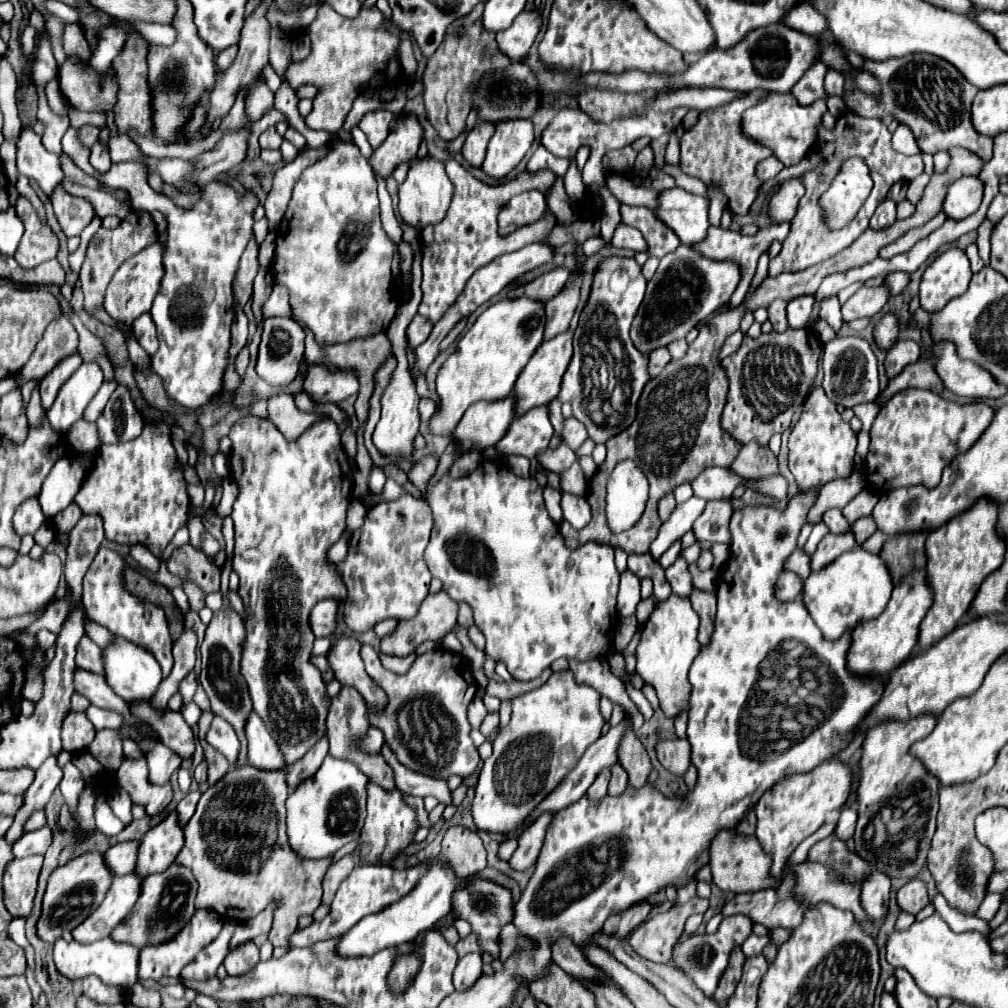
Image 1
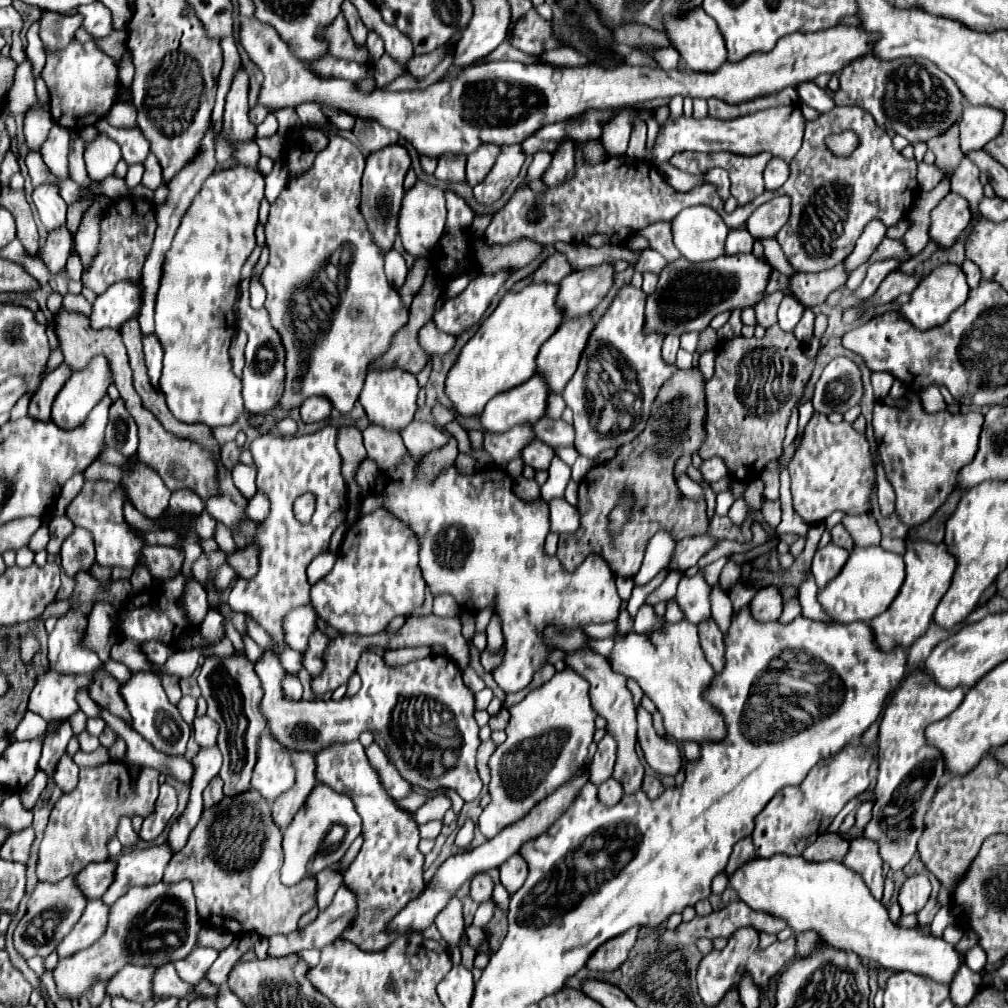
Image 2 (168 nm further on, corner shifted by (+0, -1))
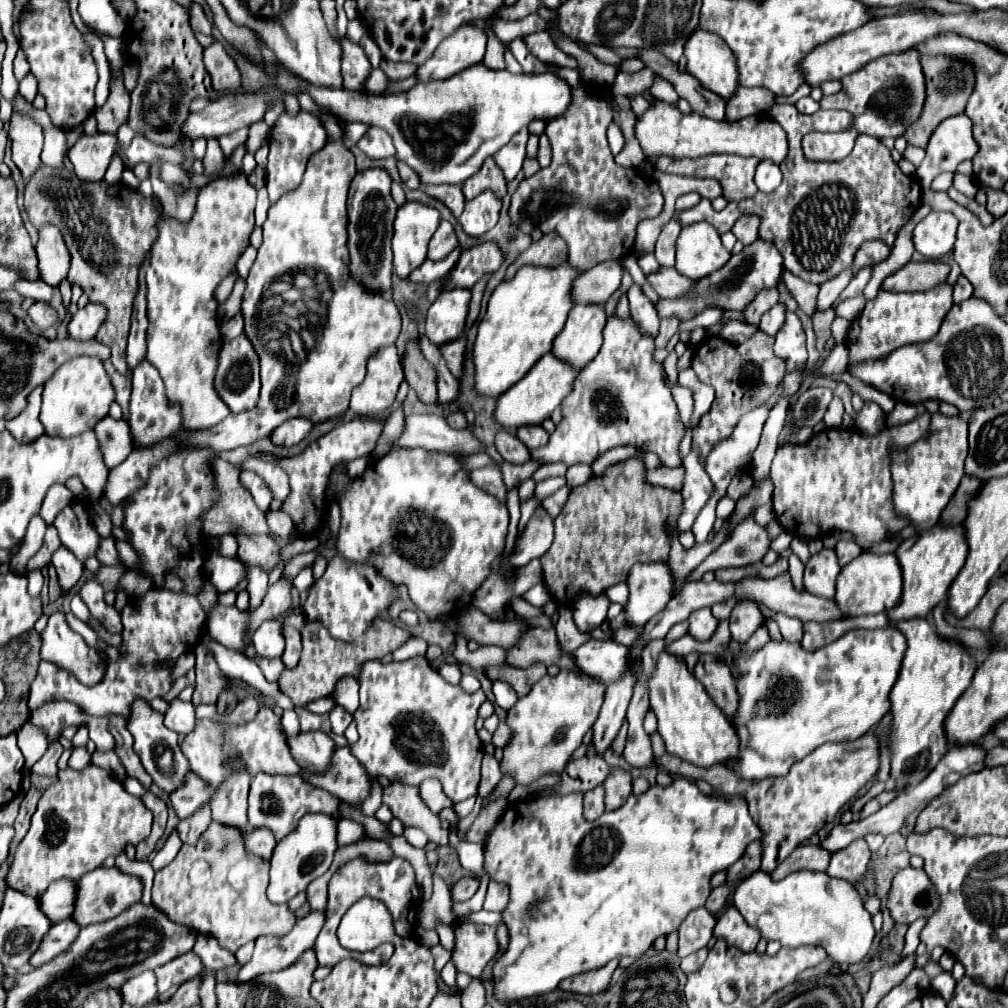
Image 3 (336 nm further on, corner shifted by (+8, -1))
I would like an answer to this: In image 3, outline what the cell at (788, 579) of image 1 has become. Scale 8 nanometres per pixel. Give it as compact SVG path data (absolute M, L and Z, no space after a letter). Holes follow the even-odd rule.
M739 602L731 612L731 638L737 642L747 642L763 620L765 616L755 602Z

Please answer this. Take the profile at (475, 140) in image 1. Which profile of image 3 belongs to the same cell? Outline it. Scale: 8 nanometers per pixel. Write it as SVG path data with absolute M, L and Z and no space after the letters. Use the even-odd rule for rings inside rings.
M489 156L483 162L483 168L479 168L479 172L475 176L471 176L471 180L463 182L463 194L467 200L471 200L477 194L481 194L483 190L491 188L501 198L505 194L505 186L507 186L507 180L503 176L503 170L495 164L493 156Z

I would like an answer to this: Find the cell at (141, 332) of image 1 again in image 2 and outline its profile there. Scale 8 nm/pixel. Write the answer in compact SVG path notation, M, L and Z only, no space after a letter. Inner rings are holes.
M155 334L143 340L143 350L145 350L145 364L147 364L147 374L149 382L155 390L159 390L159 378L161 378L161 360L163 360L163 350L159 348L159 340L155 340Z

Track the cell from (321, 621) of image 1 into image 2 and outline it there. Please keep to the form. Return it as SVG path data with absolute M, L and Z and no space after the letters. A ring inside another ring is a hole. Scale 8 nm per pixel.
M311 606L295 608L283 618L283 642L287 648L301 652L307 646L309 634L315 630L315 610Z

